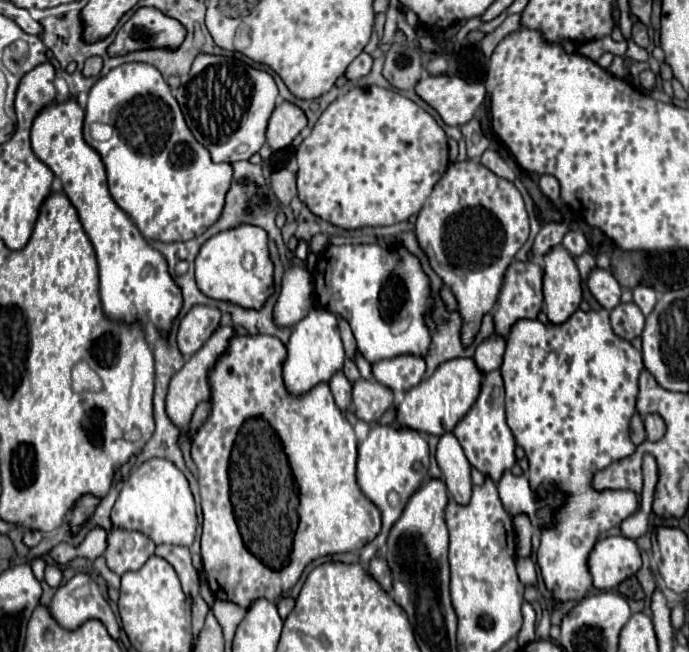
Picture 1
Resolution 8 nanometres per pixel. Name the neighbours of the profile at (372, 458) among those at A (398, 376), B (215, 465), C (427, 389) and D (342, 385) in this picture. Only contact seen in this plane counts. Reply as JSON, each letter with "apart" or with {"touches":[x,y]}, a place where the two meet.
{"A":"apart","B":{"touches":[358,484]},"C":{"touches":[409,427]},"D":"apart"}

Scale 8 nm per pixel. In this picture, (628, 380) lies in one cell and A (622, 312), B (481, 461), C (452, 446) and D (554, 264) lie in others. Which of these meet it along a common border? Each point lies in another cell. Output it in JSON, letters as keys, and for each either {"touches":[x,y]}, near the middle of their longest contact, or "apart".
{"A":{"touches":[614,331]},"B":{"touches":[505,408]},"C":"apart","D":{"touches":[564,320]}}

